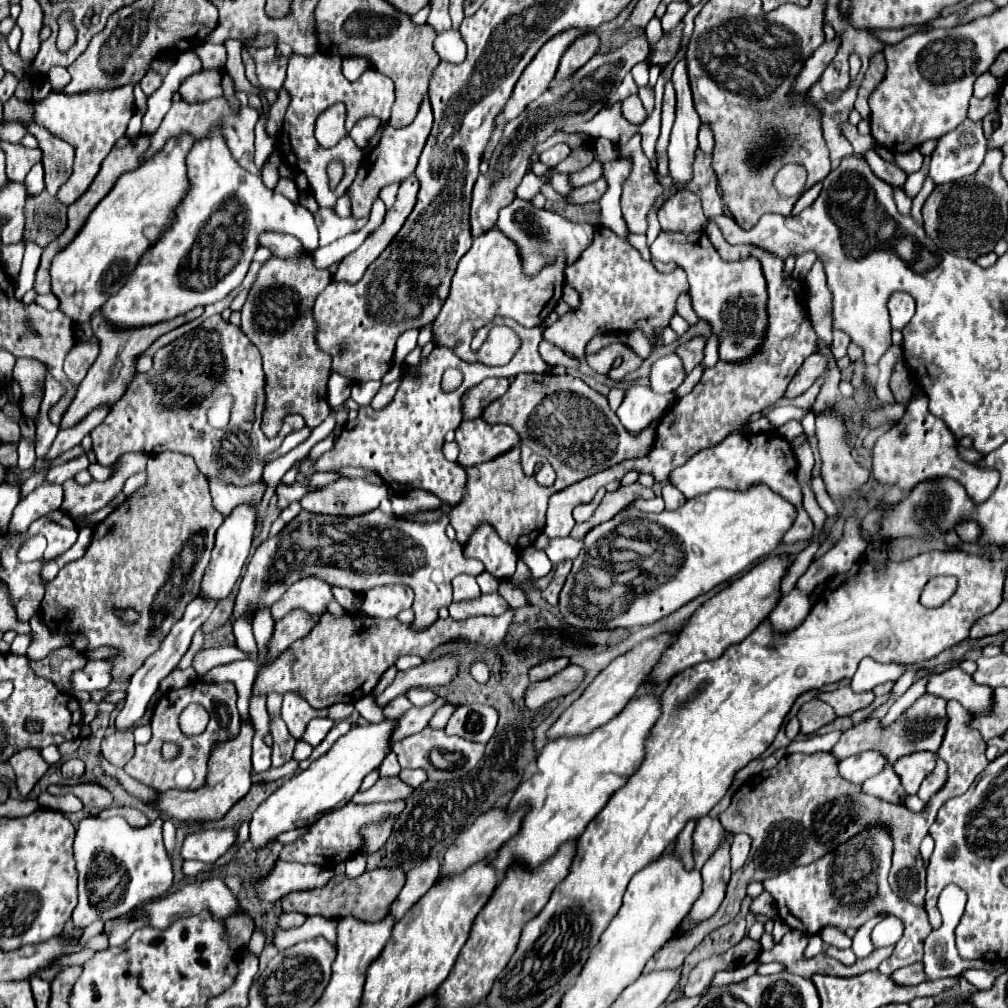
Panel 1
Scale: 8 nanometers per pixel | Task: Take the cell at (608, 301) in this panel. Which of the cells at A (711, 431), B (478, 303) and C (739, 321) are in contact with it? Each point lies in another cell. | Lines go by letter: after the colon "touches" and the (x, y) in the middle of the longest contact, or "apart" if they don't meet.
A: apart
B: touches (564, 275)
C: touches (686, 277)

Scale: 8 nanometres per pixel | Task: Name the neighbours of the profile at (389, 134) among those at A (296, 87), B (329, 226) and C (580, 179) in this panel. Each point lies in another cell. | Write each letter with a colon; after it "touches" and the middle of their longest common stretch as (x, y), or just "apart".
A: touches (355, 174)
B: touches (358, 218)
C: apart

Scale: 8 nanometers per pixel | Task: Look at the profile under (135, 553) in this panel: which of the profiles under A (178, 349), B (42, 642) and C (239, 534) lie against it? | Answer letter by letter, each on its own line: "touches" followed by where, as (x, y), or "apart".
A: touches (184, 452)
B: touches (48, 630)
C: touches (210, 556)

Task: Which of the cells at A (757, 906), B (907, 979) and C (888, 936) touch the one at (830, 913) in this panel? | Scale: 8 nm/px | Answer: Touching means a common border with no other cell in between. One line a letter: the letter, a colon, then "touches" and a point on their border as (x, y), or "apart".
A: touches (774, 901)
B: touches (905, 965)
C: touches (902, 926)

